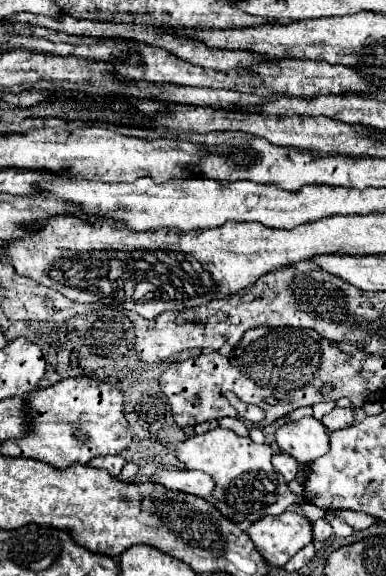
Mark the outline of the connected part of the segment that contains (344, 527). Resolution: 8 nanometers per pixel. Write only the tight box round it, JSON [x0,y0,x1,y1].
[327,514,354,538]

